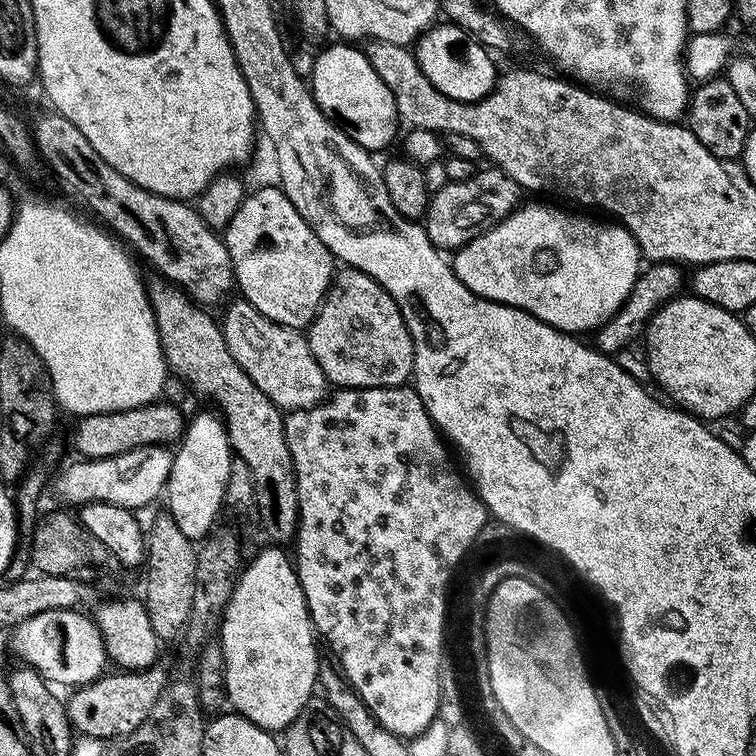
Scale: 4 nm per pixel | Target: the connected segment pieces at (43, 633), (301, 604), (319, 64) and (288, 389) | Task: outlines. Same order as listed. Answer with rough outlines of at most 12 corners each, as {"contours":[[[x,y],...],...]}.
{"contours":[[[46,610],[11,629],[21,665],[83,686],[105,671],[83,611]],[[283,547],[243,565],[220,623],[227,703],[280,734],[318,688]],[[330,45],[312,96],[367,152],[396,136],[394,94],[366,54]],[[243,298],[220,325],[227,349],[289,412],[327,399],[301,331]]]}

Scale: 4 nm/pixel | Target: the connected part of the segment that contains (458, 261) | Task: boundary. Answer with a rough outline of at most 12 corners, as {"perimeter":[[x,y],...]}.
{"perimeter":[[521,203],[455,249],[476,296],[560,332],[626,302],[619,222]]}

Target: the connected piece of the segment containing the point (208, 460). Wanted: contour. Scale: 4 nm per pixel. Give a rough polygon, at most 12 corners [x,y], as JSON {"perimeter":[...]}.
{"perimeter":[[215,411],[187,421],[166,511],[193,542],[225,507],[234,455]]}

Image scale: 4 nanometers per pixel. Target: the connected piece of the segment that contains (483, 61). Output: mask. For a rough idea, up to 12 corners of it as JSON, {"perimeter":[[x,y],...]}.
{"perimeter":[[433,24],[414,51],[452,100],[491,94],[493,53],[456,24]]}

